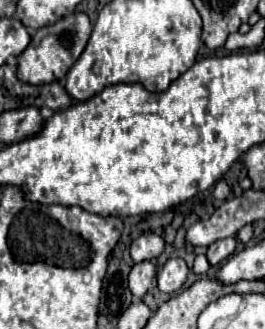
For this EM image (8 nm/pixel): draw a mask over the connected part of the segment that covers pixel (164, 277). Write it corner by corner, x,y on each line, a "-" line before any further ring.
180,257
168,259
164,267
158,271
158,289
162,293
176,293
186,283
186,277
188,277
186,261

